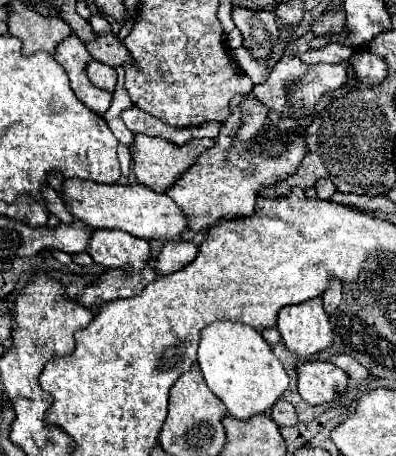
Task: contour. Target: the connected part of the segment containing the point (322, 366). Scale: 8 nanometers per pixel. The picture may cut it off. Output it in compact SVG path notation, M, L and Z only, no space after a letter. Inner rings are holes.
M299 362L297 364L297 392L309 404L327 404L347 388L347 376L341 368L329 362Z

